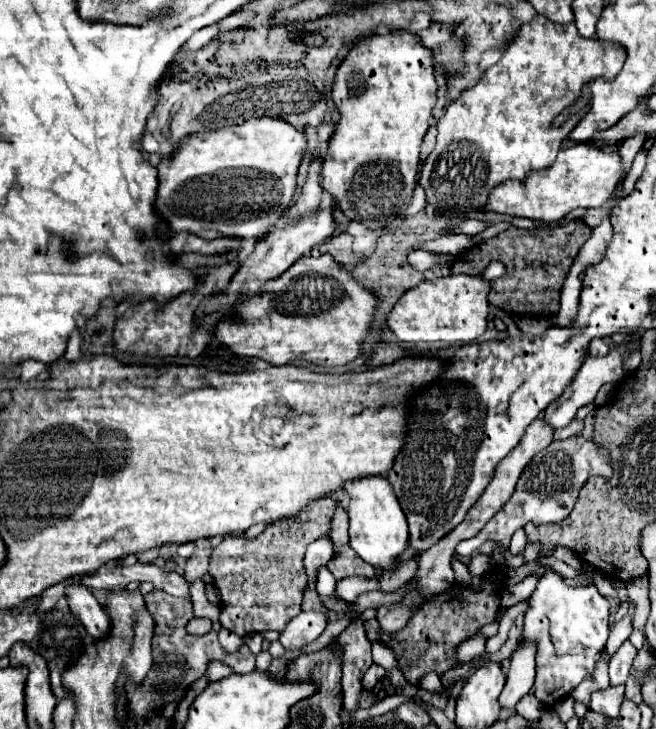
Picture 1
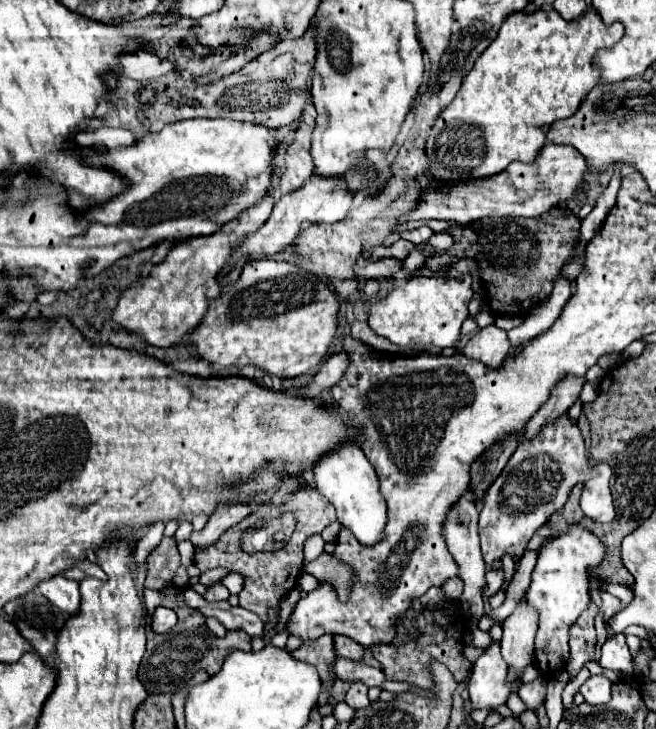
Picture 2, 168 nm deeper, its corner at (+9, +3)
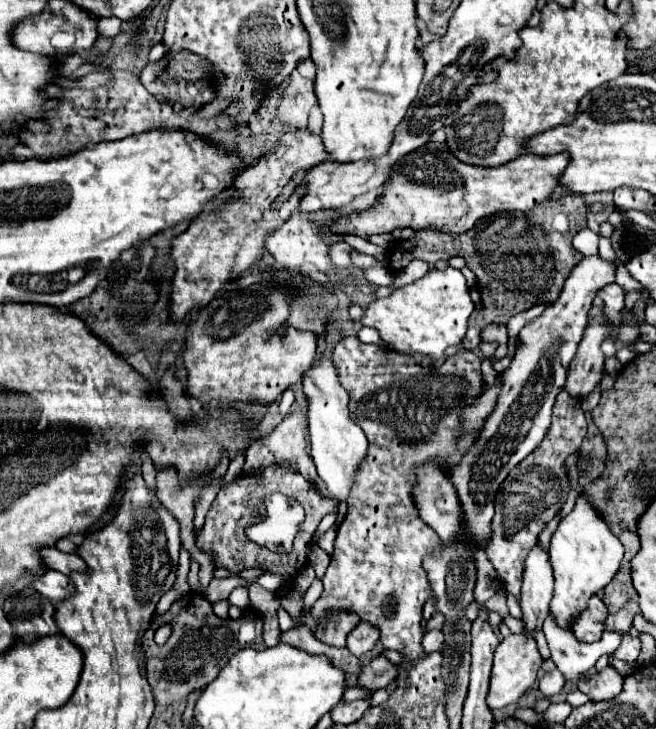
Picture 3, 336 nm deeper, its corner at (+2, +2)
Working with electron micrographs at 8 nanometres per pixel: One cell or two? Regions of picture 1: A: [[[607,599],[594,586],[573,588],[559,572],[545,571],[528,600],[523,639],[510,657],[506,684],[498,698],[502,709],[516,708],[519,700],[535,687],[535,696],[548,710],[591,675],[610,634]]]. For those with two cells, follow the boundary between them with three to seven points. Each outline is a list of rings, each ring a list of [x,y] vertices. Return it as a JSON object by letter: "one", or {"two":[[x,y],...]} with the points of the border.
{"A":{"two":[[523,638],[531,639],[536,646],[534,686]]}}

